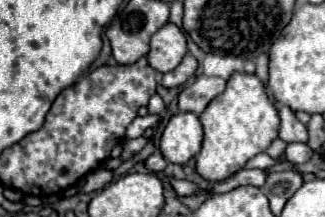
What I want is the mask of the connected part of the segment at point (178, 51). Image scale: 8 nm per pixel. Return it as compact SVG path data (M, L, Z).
M167 23L151 37L151 49L147 61L155 71L169 73L181 63L185 53L187 53L185 35L177 25Z

